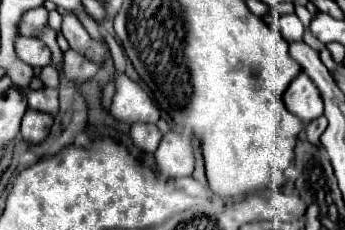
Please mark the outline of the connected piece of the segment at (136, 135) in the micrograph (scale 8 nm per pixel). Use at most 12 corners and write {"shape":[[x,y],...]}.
{"shape":[[135,122],[131,140],[143,152],[155,152],[161,132],[155,124]]}

